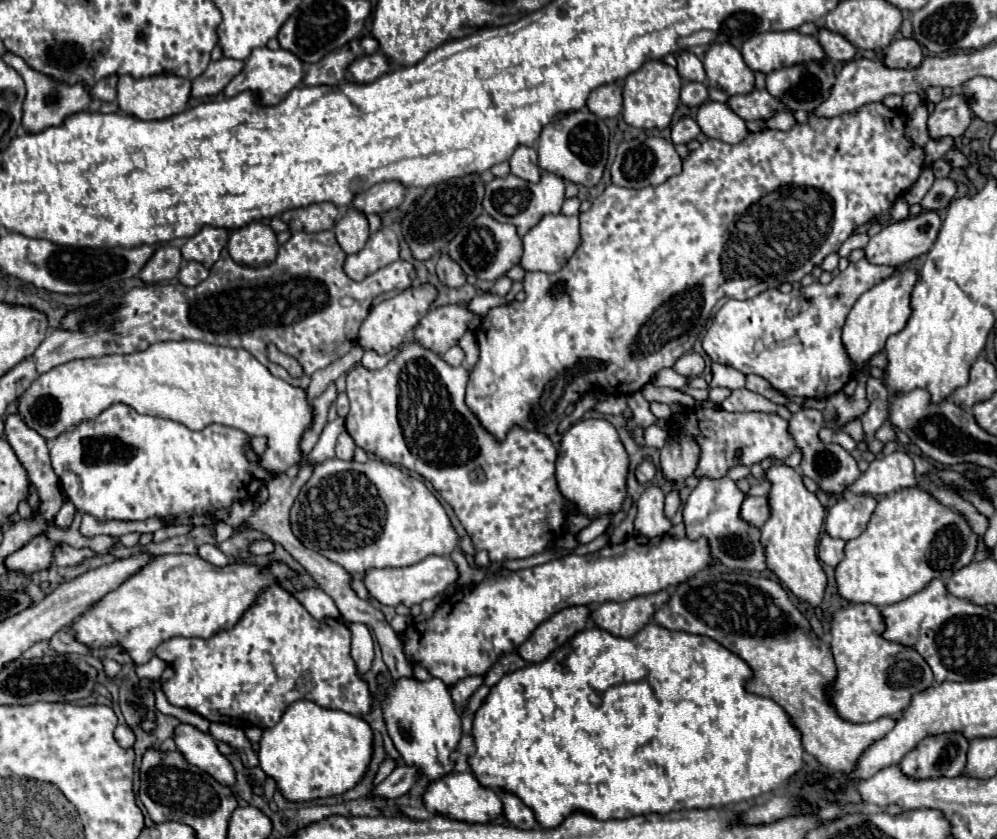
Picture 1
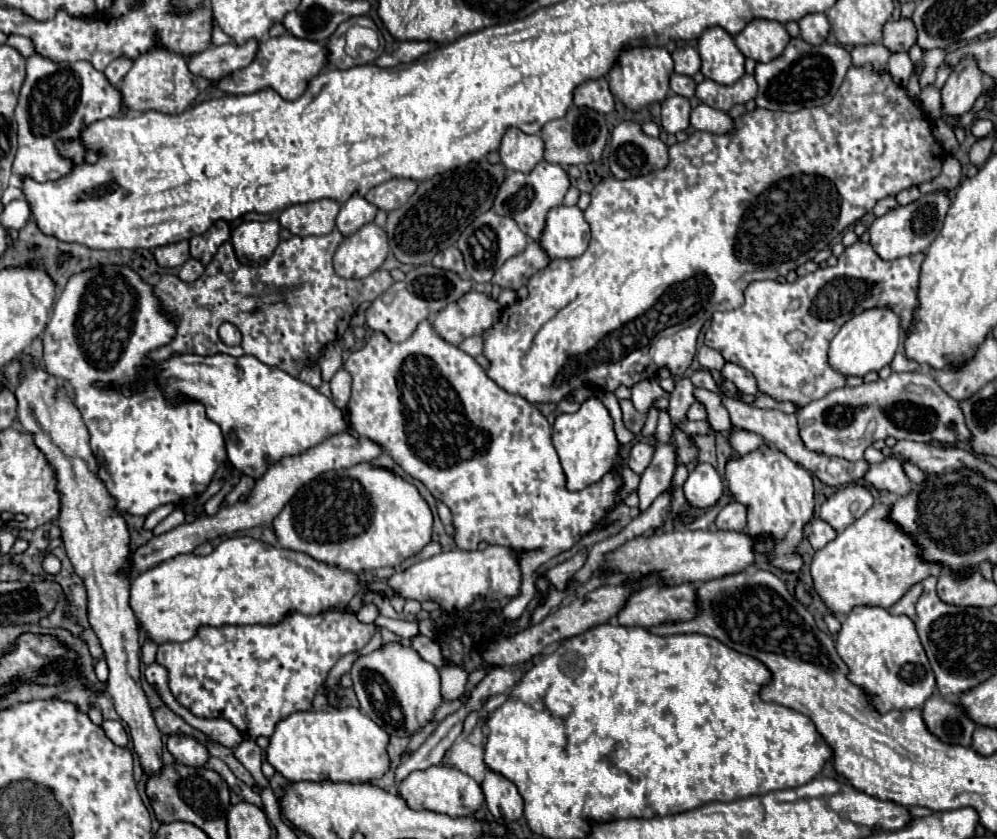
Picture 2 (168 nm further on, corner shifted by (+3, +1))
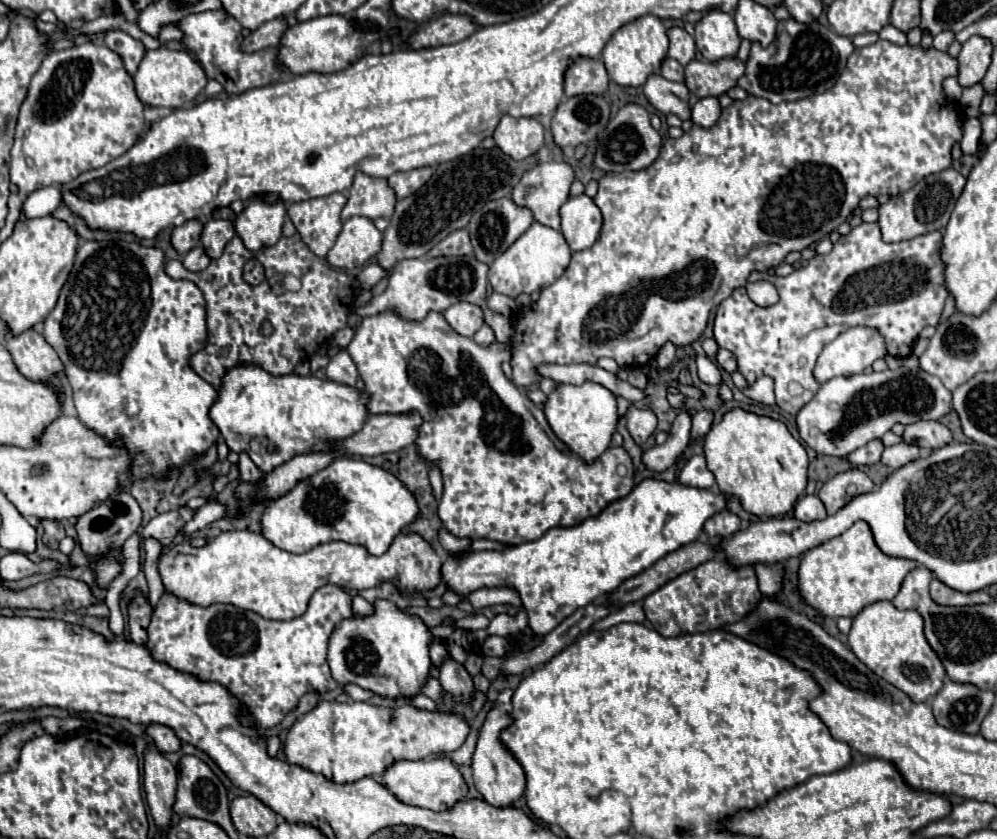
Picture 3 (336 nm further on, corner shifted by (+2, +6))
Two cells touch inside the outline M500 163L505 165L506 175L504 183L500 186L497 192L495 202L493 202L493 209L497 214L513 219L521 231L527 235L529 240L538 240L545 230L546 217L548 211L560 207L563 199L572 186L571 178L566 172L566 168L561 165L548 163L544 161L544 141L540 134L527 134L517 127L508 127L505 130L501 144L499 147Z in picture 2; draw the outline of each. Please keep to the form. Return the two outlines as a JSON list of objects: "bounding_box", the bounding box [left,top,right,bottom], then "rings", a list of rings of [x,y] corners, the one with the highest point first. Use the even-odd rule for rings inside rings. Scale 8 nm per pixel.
[{"bounding_box":[498,127,544,173],"rings":[[[508,127],[498,152],[507,172],[529,173],[544,160],[544,141],[539,133],[527,134],[517,127]]]},{"bounding_box":[492,160,570,240],"rings":[[[541,160],[529,173],[508,172],[492,208],[497,214],[513,219],[529,240],[538,240],[545,230],[548,211],[560,207],[570,186],[566,168]]]}]

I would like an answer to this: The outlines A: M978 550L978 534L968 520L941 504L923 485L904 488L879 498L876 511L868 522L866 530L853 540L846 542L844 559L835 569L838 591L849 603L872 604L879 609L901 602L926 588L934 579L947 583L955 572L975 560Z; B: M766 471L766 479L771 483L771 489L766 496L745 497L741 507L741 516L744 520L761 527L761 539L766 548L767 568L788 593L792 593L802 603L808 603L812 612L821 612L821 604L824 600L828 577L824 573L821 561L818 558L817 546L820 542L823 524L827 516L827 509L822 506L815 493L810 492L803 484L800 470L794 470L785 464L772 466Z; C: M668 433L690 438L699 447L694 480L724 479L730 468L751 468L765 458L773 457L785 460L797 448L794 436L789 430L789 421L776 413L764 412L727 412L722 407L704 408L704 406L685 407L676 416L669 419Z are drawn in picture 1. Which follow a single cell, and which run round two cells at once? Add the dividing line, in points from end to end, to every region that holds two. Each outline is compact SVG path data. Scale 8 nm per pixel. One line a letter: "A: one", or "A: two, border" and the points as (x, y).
A: one
B: two, border (767, 494), (770, 514), (760, 526)
C: one

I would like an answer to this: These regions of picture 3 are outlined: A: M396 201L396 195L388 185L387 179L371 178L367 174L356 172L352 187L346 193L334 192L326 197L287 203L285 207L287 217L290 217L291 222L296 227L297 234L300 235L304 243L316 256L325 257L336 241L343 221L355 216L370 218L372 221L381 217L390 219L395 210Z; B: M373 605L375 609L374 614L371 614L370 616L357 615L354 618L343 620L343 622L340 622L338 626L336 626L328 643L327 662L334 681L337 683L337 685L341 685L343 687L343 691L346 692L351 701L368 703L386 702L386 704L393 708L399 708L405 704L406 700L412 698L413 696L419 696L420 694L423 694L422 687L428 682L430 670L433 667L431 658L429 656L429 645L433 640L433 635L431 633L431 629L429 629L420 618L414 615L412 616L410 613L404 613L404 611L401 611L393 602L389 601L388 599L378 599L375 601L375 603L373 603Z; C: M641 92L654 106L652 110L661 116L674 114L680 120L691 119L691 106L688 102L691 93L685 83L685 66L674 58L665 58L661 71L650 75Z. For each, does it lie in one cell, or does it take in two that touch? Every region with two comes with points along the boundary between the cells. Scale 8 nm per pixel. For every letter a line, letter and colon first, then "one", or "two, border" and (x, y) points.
A: two, border (346, 193), (346, 200), (340, 212), (340, 217), (343, 220)
B: two, border (342, 686), (345, 683), (353, 682), (372, 691), (380, 701)
C: two, border (657, 72), (667, 79), (684, 83)

